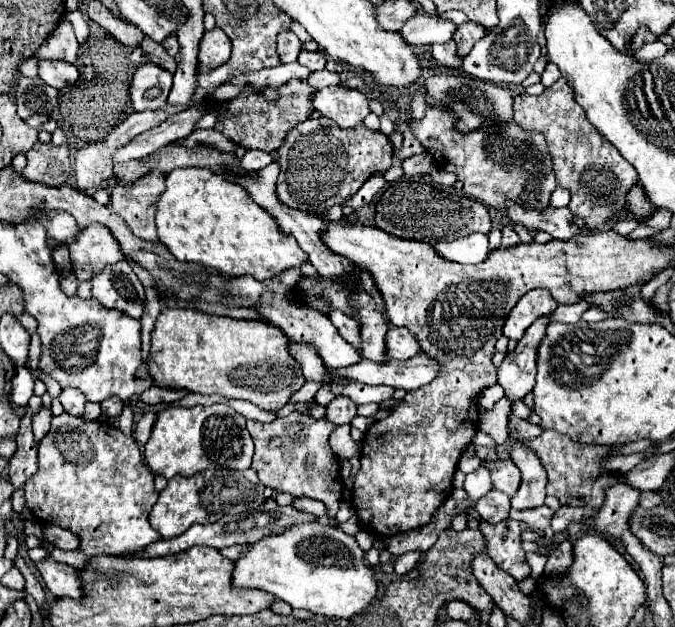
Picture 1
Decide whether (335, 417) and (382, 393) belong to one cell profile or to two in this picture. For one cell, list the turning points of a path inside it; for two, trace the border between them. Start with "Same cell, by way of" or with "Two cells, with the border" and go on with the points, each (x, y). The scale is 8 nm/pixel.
Two cells, with the border (336, 396), (348, 397), (349, 399), (352, 399), (357, 406)

